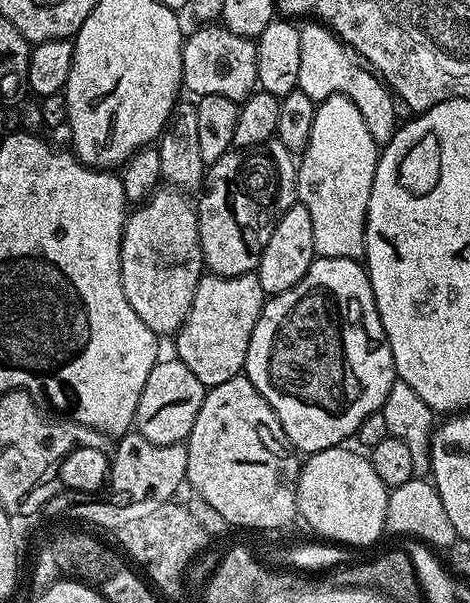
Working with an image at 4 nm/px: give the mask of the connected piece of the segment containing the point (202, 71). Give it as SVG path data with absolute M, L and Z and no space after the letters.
M218 22L199 25L183 40L183 87L191 90L195 97L216 95L242 104L256 90L259 82L255 45L256 40L241 37Z

